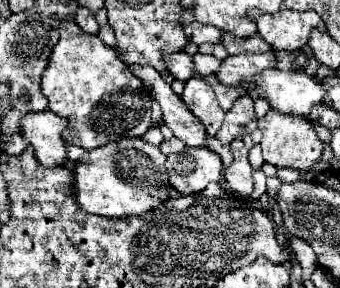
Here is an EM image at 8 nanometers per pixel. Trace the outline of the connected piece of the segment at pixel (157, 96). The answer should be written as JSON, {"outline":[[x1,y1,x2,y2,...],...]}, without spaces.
{"outline":[[129,66,131,72,151,90,153,100,163,110,163,124,173,130,173,134,187,146,205,146,203,124,187,110,187,104,171,90,157,70,151,66]]}

